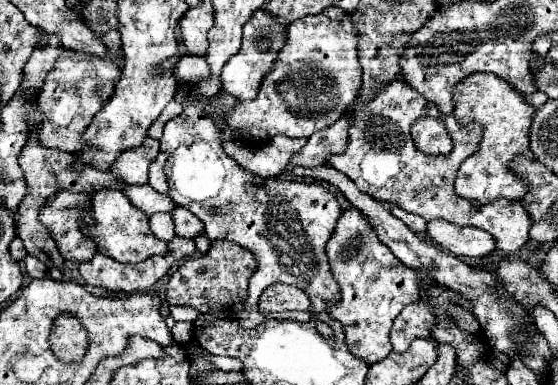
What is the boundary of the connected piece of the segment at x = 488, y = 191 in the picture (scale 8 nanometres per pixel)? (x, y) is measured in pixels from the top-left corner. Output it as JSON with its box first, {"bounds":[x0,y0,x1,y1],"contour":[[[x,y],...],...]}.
{"bounds":[453,73,535,209],"contour":[[[493,73],[467,75],[453,87],[453,103],[453,117],[459,125],[477,123],[483,129],[479,149],[473,155],[469,155],[459,167],[455,179],[455,193],[471,201],[475,209],[481,209],[483,205],[501,197],[511,201],[523,197],[525,181],[515,177],[515,173],[509,169],[509,161],[515,153],[525,153],[533,157],[529,151],[529,127],[535,109],[527,105],[525,99],[515,89],[511,89],[509,83],[505,83],[501,77]]]}

